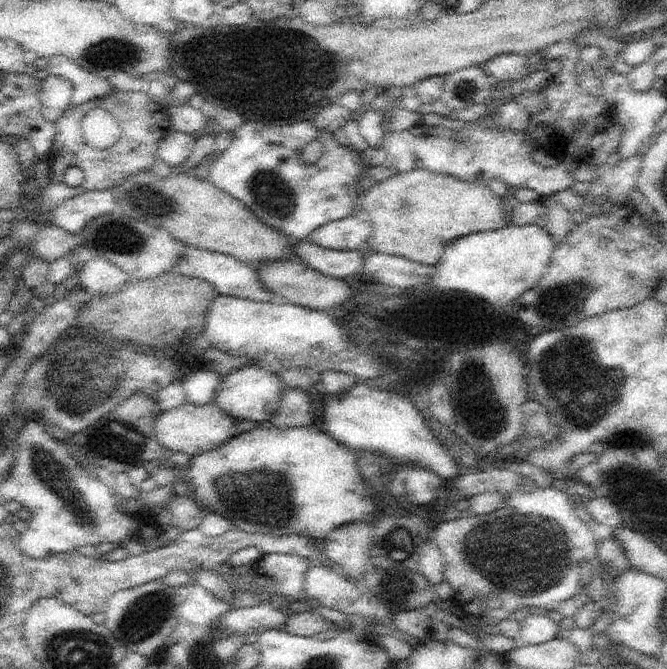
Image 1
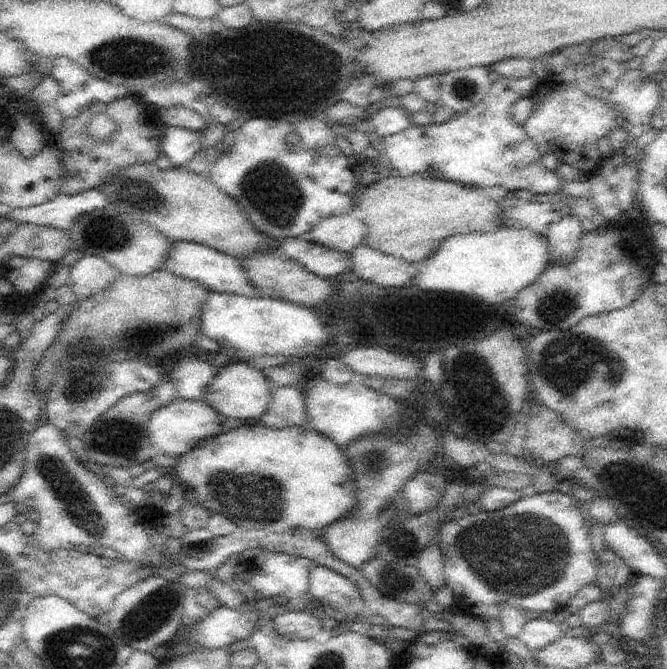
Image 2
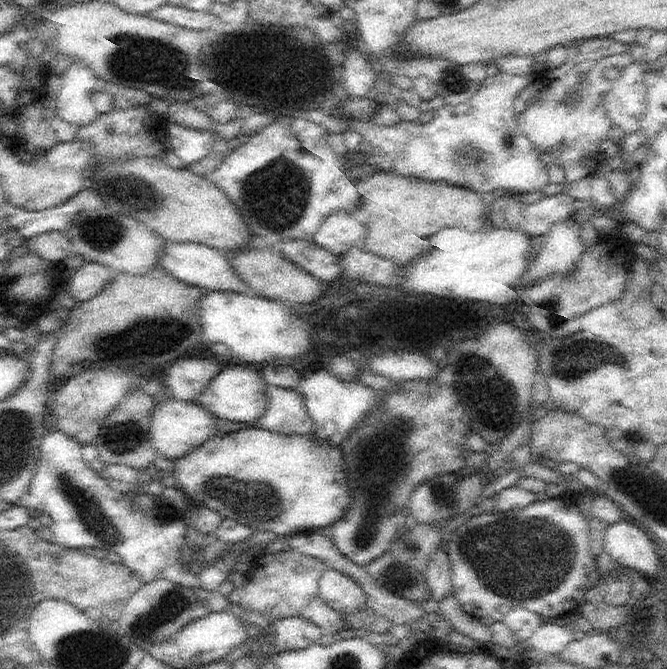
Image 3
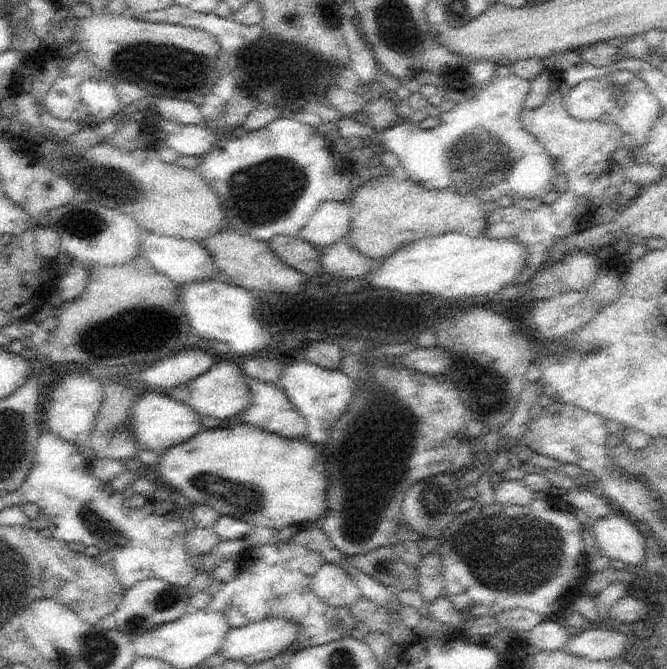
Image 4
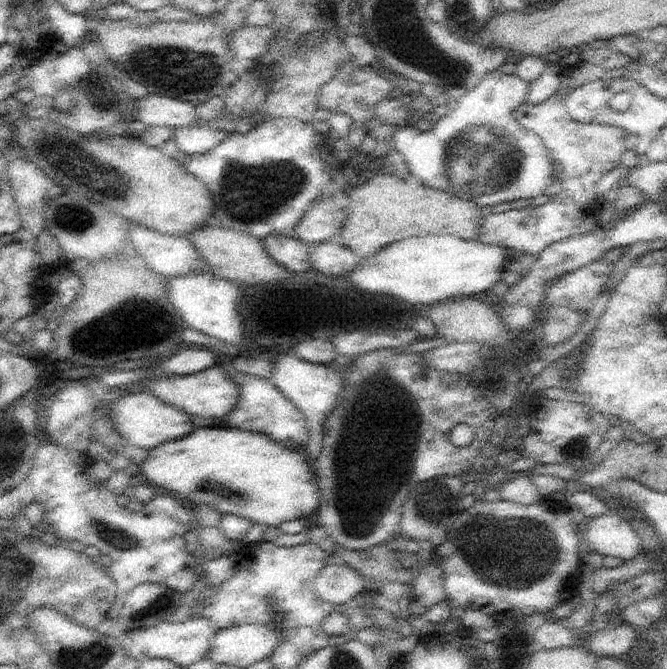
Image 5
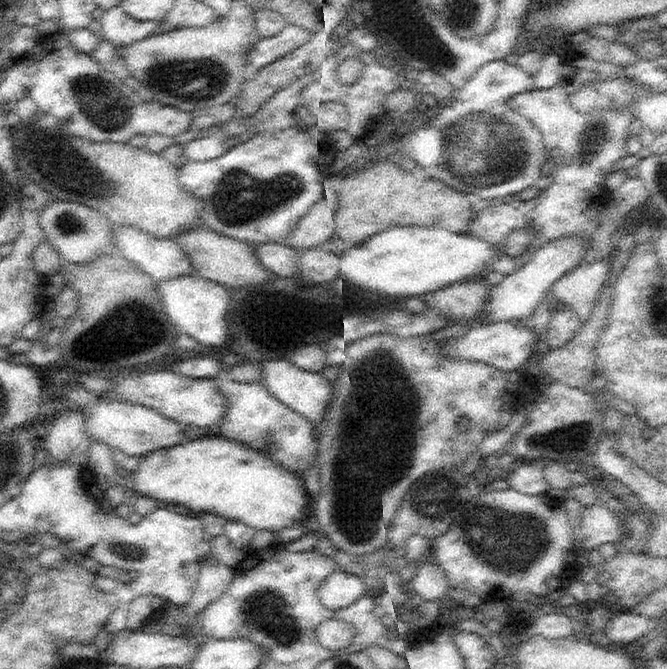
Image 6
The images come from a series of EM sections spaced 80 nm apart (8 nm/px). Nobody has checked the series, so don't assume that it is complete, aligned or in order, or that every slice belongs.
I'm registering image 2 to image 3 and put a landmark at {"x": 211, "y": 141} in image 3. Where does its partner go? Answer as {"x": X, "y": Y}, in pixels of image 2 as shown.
{"x": 204, "y": 137}

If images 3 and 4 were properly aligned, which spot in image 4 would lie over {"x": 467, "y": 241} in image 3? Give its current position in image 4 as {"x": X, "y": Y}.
{"x": 474, "y": 245}

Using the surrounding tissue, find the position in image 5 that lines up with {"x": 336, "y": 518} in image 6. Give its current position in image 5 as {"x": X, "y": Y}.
{"x": 335, "y": 509}

